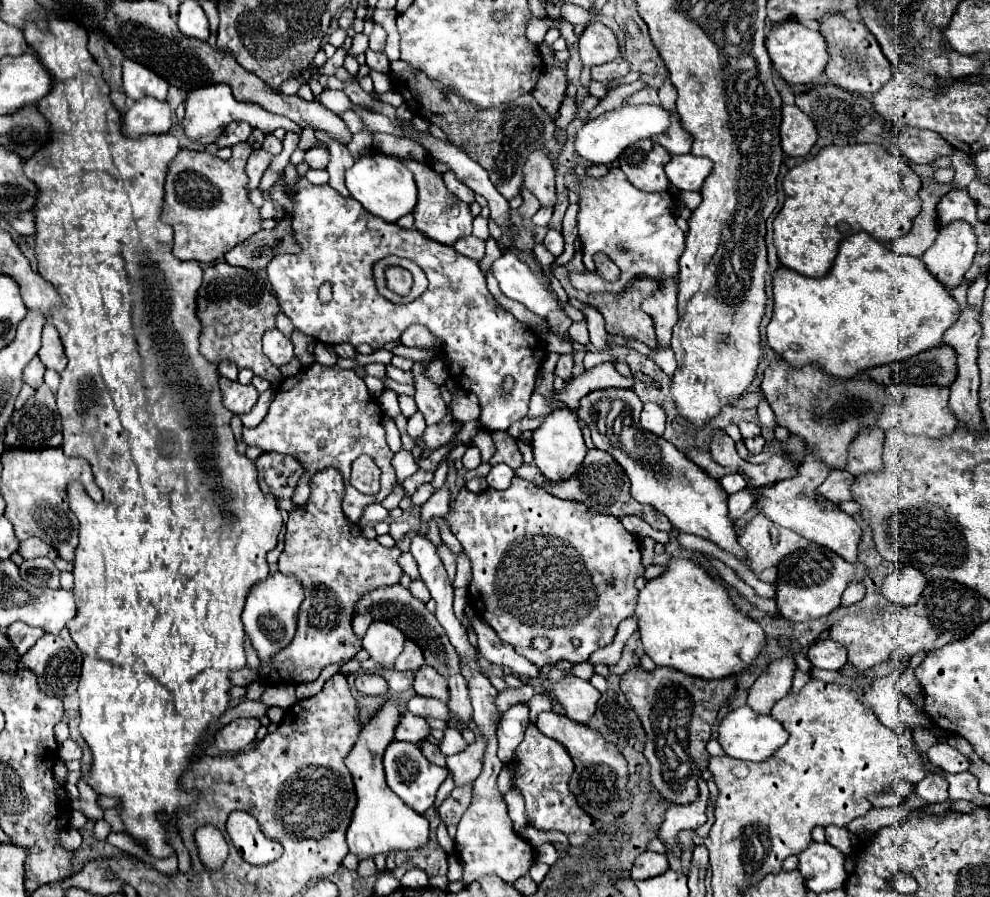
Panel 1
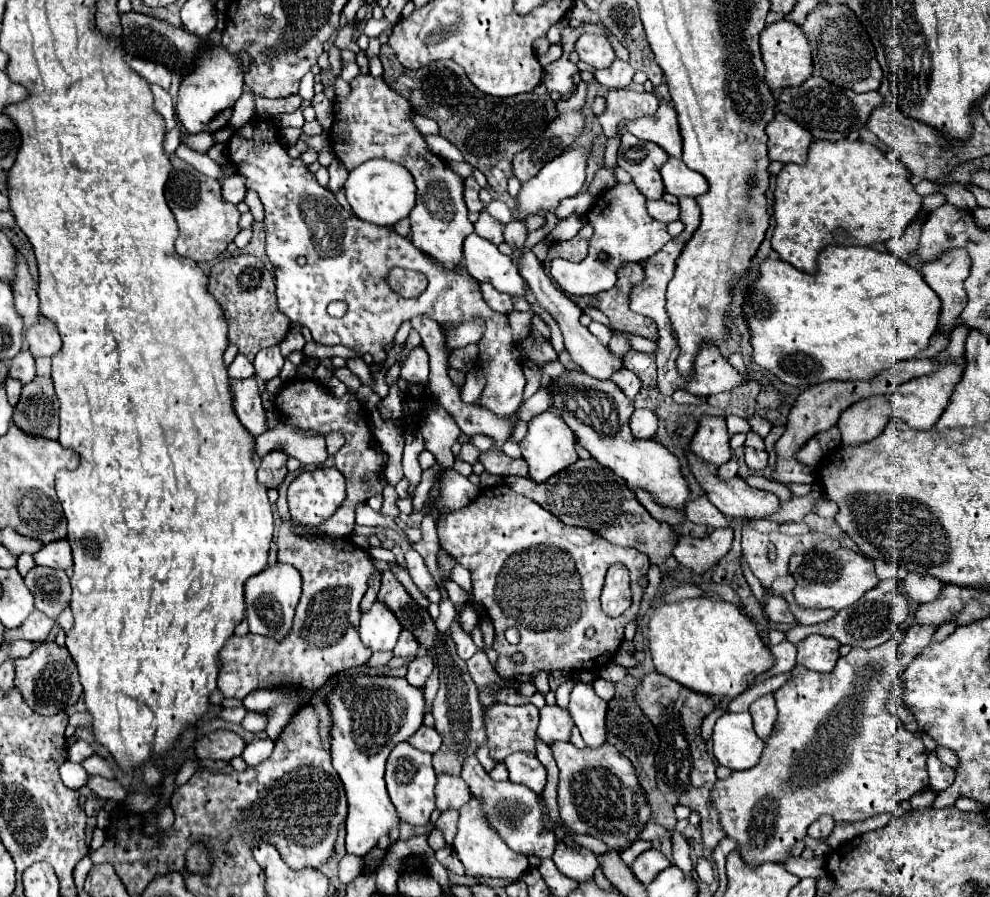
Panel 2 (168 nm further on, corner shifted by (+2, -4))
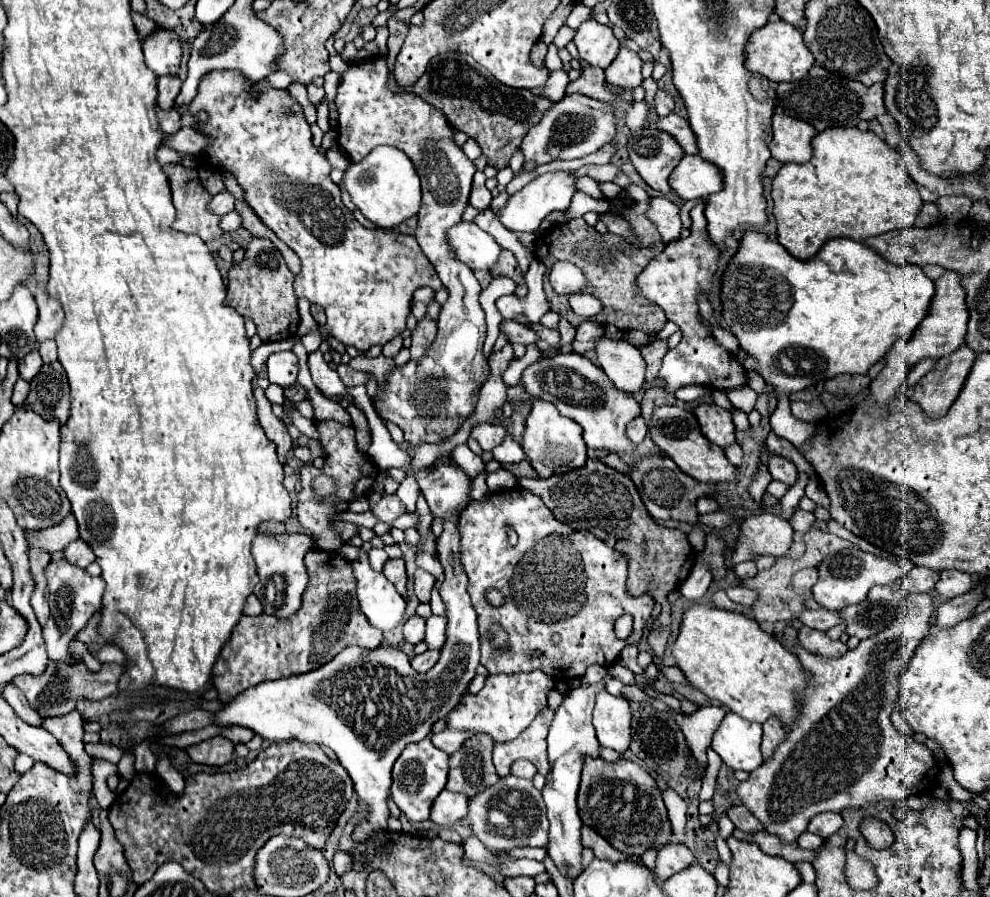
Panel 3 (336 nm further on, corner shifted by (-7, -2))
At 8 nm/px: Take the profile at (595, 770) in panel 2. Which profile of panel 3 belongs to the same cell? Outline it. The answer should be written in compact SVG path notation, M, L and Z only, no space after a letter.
M585 759L583 763L583 773L581 773L581 783L579 783L579 795L577 795L577 805L579 805L579 817L585 825L593 827L603 839L607 839L617 851L625 855L639 857L647 849L661 849L663 845L671 843L671 823L667 817L665 803L661 799L661 791L655 783L655 779L641 769L637 763L631 763L627 759L619 759L617 763L607 763L603 759Z

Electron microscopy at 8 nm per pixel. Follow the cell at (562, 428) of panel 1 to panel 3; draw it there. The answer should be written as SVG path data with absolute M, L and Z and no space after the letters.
M543 399L531 401L531 413L525 421L521 447L539 477L561 475L561 473L583 467L587 461L587 447L581 437L581 427L573 419L563 417L553 403L543 401Z

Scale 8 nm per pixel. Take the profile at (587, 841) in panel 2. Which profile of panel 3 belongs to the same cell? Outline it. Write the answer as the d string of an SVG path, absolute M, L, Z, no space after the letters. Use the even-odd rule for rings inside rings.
M513 775L499 779L499 783L495 783L493 787L485 789L483 793L479 793L477 797L473 797L469 801L467 819L471 823L473 835L489 851L509 851L513 847L547 847L547 843L549 843L549 839L547 839L547 835L549 835L549 821L547 821L545 801L541 797L541 791L537 791L529 779L521 779L521 777L513 777ZM489 809L499 809L499 811L507 813L513 819L517 833L513 837L499 835L495 831L495 827L491 827L489 821L487 821Z

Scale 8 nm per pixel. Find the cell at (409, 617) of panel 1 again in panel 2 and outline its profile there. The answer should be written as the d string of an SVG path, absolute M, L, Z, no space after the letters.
M386 571L382 575L382 587L378 591L378 601L384 603L400 621L404 629L408 629L416 641L428 651L428 655L438 665L438 679L440 689L436 693L436 699L432 703L432 715L434 715L434 727L442 735L442 747L438 753L432 755L432 765L436 773L460 773L460 761L468 757L468 753L474 753L480 745L484 745L484 729L480 729L480 699L478 699L478 687L472 681L466 663L456 653L456 643L452 641L450 633L438 633L434 619L430 613L420 607L404 589L404 585Z

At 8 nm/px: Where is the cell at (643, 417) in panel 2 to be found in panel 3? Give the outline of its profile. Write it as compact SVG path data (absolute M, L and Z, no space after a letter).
M637 417L637 419L633 419L629 425L627 425L627 437L629 437L629 441L631 443L641 443L643 439L645 439L645 435L647 435L647 425L645 425L645 419L643 417Z

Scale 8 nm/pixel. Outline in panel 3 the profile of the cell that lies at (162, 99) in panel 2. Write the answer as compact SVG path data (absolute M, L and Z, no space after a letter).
M163 75L159 77L159 97L157 103L161 105L161 109L169 111L175 105L175 97L179 95L181 89L181 79L177 75Z

